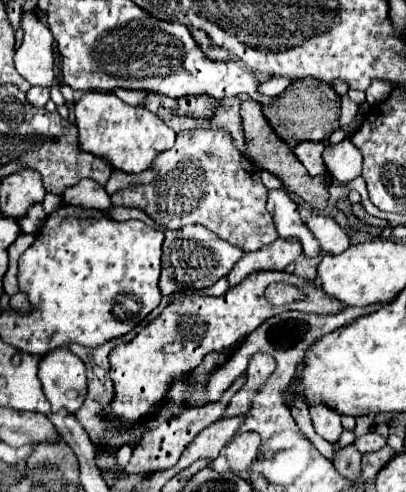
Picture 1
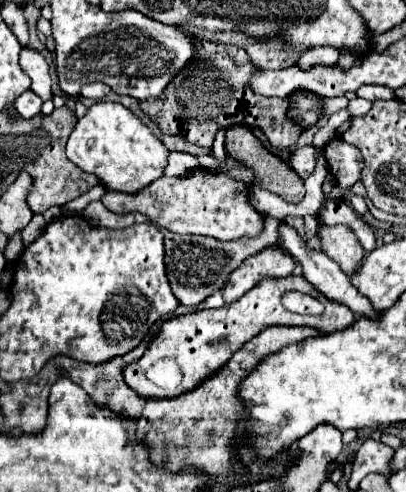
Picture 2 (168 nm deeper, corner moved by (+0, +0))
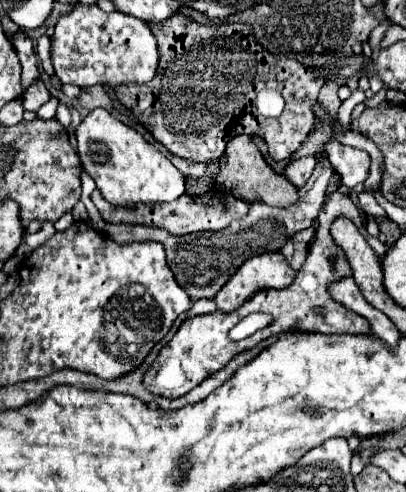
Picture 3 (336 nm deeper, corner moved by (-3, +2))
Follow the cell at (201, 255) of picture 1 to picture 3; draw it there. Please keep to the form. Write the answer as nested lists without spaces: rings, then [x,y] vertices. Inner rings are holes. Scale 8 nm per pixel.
[[[328,159],[318,161],[310,181],[304,187],[300,187],[300,199],[296,201],[296,205],[290,205],[284,209],[260,209],[260,205],[250,205],[252,211],[248,213],[248,219],[234,221],[224,231],[204,231],[204,233],[190,233],[190,235],[176,237],[168,233],[166,229],[156,229],[152,225],[108,225],[106,223],[106,235],[116,243],[132,243],[140,239],[160,241],[168,253],[166,261],[178,285],[188,293],[188,297],[192,301],[204,299],[204,297],[212,299],[246,259],[254,255],[270,253],[270,251],[280,251],[294,233],[314,225],[314,221],[318,219],[320,207],[324,203],[326,185],[332,171],[334,169]]]

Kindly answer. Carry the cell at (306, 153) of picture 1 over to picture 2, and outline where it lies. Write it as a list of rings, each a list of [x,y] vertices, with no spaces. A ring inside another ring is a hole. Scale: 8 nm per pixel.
[[[311,145],[311,147],[295,149],[295,153],[289,159],[289,167],[293,167],[293,171],[301,179],[307,179],[315,171],[315,147]]]

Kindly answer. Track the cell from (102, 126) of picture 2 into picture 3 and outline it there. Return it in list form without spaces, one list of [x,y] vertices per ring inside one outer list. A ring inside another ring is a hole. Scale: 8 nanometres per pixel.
[[[104,107],[90,111],[76,127],[76,147],[84,171],[96,181],[104,199],[112,205],[130,207],[138,203],[162,203],[174,201],[184,193],[186,179],[172,161],[150,145],[136,129],[112,117]]]

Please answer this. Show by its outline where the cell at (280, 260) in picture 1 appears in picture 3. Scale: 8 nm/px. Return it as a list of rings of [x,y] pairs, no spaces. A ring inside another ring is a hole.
[[[264,253],[260,257],[248,259],[230,281],[216,295],[216,305],[220,311],[230,313],[238,309],[246,299],[250,299],[260,289],[282,289],[294,281],[296,273],[286,261],[286,257],[276,253]]]

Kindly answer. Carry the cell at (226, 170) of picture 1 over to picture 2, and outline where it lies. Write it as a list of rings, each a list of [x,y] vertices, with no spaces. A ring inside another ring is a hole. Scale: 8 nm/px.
[[[197,169],[187,177],[161,177],[141,191],[141,195],[117,195],[113,191],[101,197],[101,203],[113,213],[139,211],[149,217],[151,223],[165,227],[179,235],[209,235],[221,241],[253,237],[263,231],[263,215],[259,215],[249,203],[249,185],[231,179],[225,173],[213,175],[205,169]]]

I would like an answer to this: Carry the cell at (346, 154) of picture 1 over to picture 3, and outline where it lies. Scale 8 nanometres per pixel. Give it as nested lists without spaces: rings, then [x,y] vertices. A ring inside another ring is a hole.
[[[340,141],[326,143],[324,151],[328,153],[328,159],[332,161],[332,167],[340,175],[342,185],[352,189],[352,187],[356,187],[356,185],[366,181],[368,165],[370,165],[368,153],[364,153],[362,149],[344,145]]]

